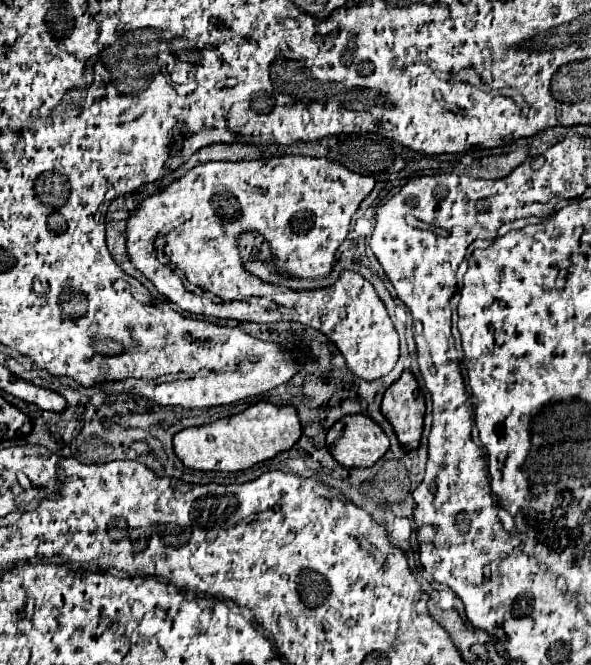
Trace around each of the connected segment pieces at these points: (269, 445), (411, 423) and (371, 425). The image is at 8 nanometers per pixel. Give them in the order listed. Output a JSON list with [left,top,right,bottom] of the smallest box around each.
[[174,403,302,471],[382,371,424,449],[326,413,390,467]]

